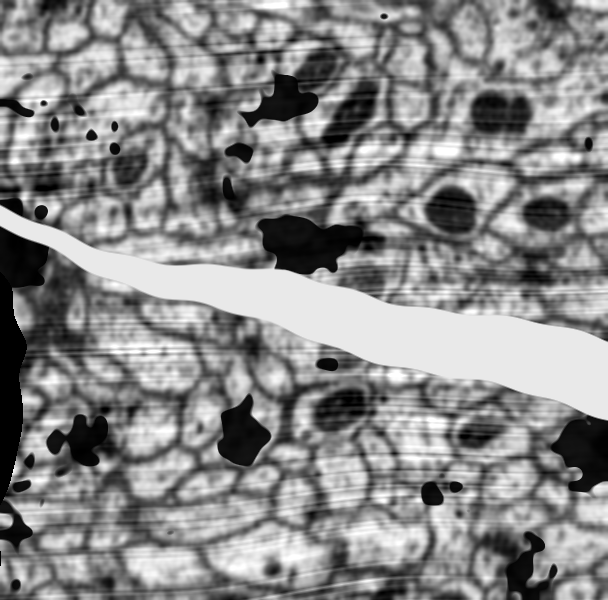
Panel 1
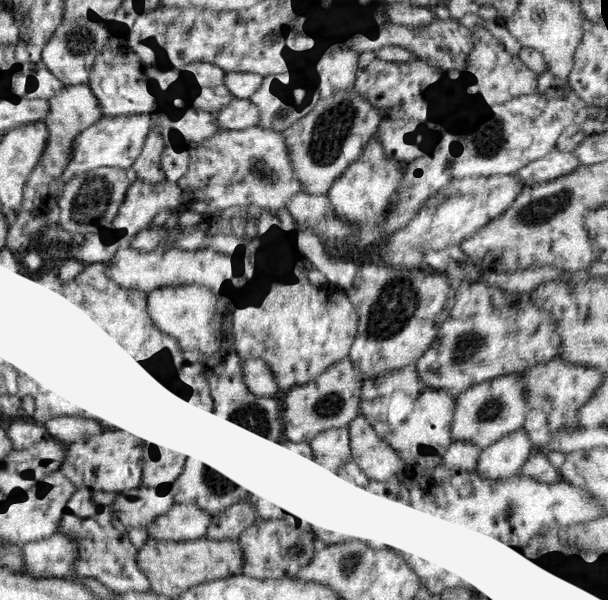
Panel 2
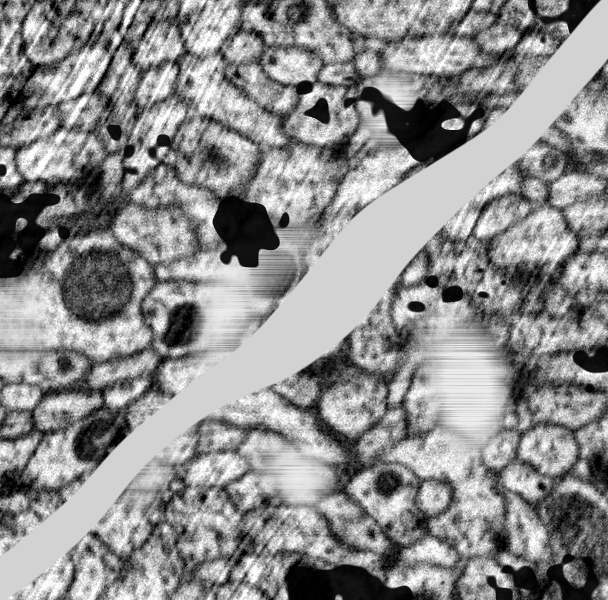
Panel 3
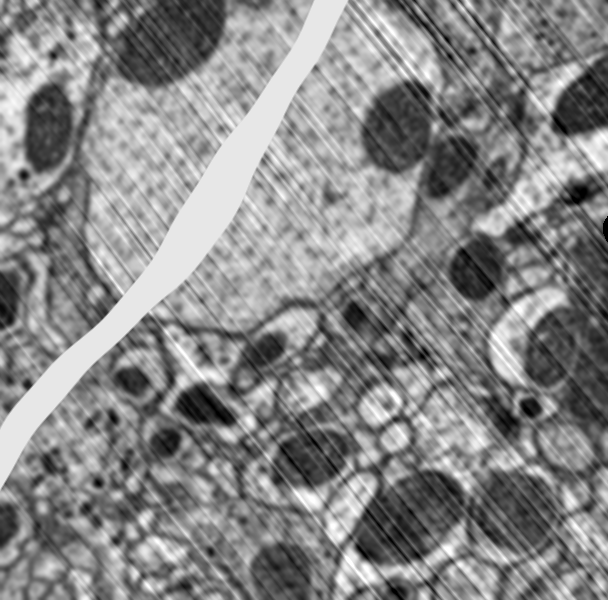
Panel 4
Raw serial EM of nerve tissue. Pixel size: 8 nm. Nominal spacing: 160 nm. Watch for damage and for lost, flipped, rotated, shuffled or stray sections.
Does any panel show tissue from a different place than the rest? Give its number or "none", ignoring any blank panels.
4

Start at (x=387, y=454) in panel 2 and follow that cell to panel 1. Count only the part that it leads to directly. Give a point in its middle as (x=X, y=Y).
(x=383, y=462)

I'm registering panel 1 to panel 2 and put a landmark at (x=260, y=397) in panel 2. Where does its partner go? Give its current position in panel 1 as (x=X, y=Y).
(x=281, y=394)

